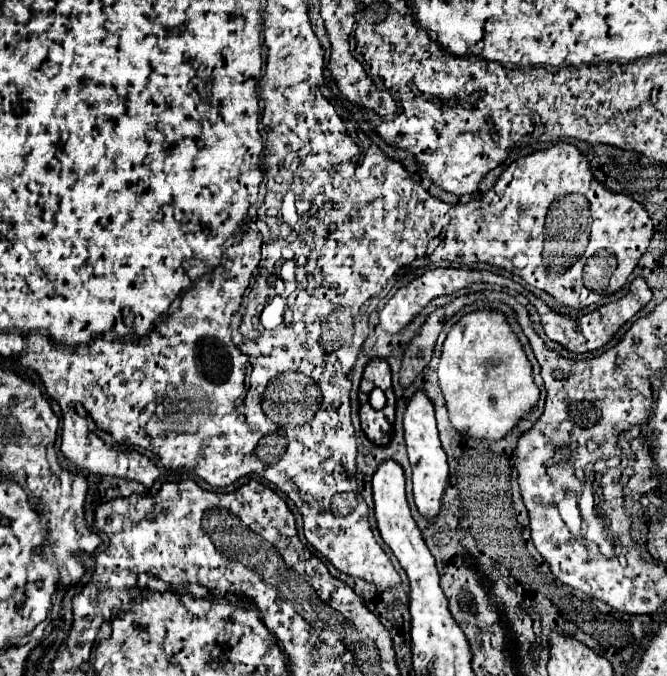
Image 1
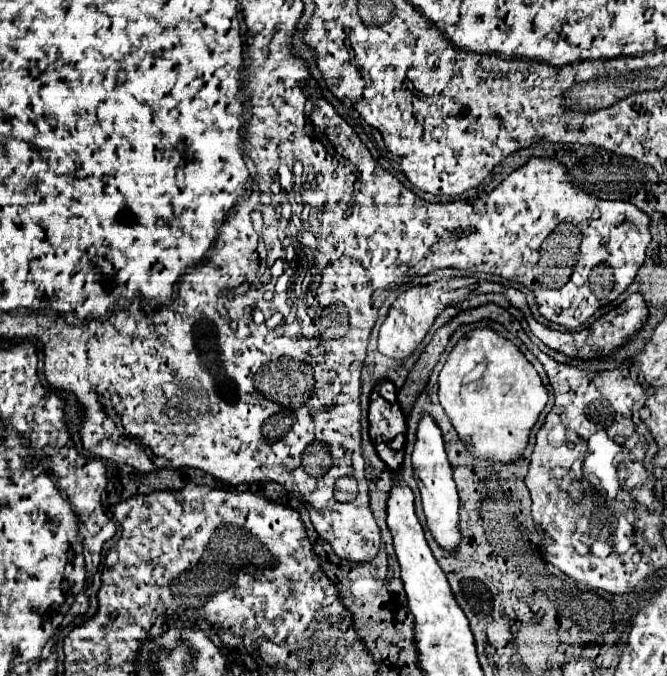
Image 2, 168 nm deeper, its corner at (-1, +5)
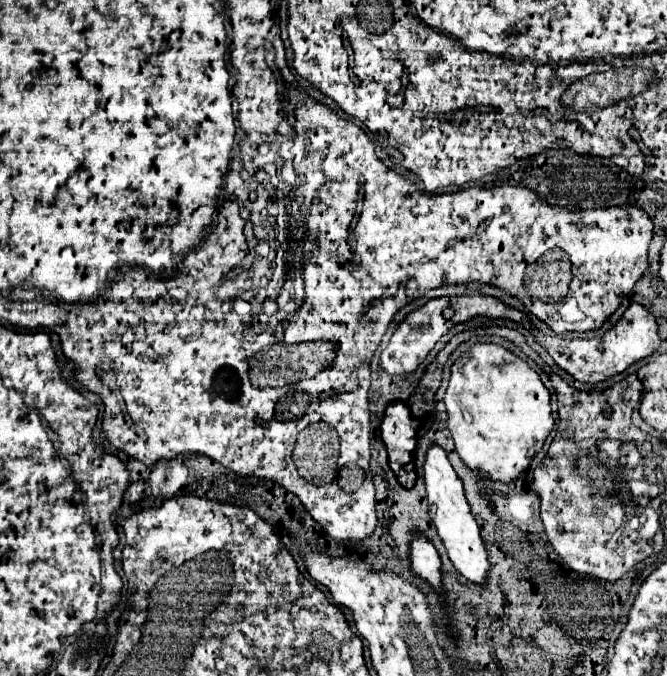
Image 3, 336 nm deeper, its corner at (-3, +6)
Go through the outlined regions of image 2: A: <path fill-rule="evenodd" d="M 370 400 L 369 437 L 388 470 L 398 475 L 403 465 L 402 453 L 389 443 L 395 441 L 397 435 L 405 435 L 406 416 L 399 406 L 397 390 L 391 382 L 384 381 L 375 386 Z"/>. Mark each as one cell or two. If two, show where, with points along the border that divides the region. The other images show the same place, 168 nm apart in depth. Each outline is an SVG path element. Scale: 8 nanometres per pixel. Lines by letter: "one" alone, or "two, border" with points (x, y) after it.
A: one

